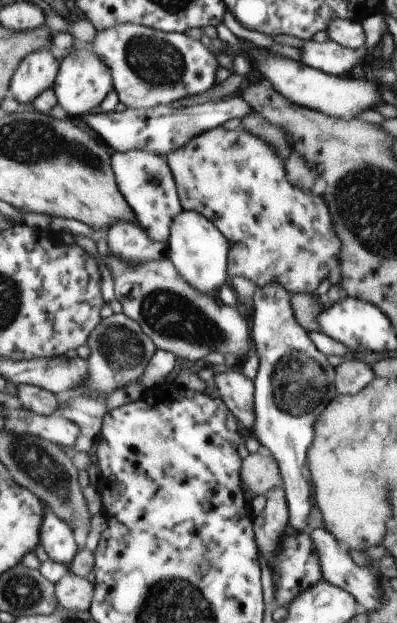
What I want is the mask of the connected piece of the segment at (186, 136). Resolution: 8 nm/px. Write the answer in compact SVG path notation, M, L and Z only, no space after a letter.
M226 97L197 106L173 108L172 105L159 105L145 109L127 107L124 111L89 112L82 119L92 127L108 145L117 151L134 151L137 149L157 152L167 157L171 152L185 148L193 138L198 138L212 128L225 124L227 120L251 114L252 108L242 97Z

